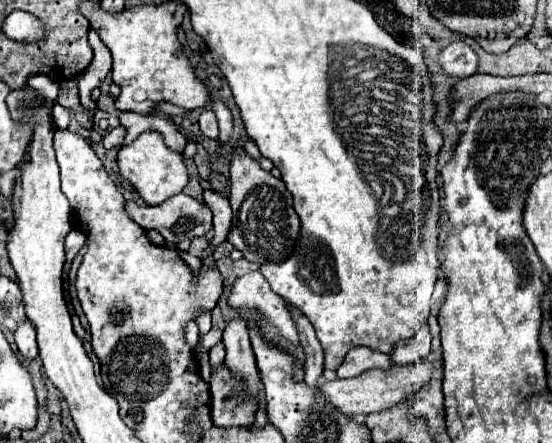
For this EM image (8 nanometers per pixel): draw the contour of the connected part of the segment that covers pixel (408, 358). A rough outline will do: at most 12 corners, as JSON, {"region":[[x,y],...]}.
{"region":[[424,325],[412,339],[398,341],[394,365],[414,365],[430,353],[430,331]]}

